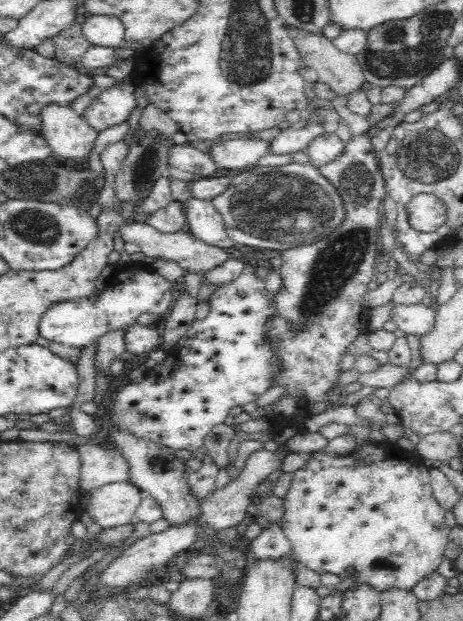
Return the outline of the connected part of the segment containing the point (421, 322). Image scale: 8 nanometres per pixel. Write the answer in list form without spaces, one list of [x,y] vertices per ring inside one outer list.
[[[423,304],[399,305],[392,310],[398,333],[422,337],[436,325],[436,309]]]

